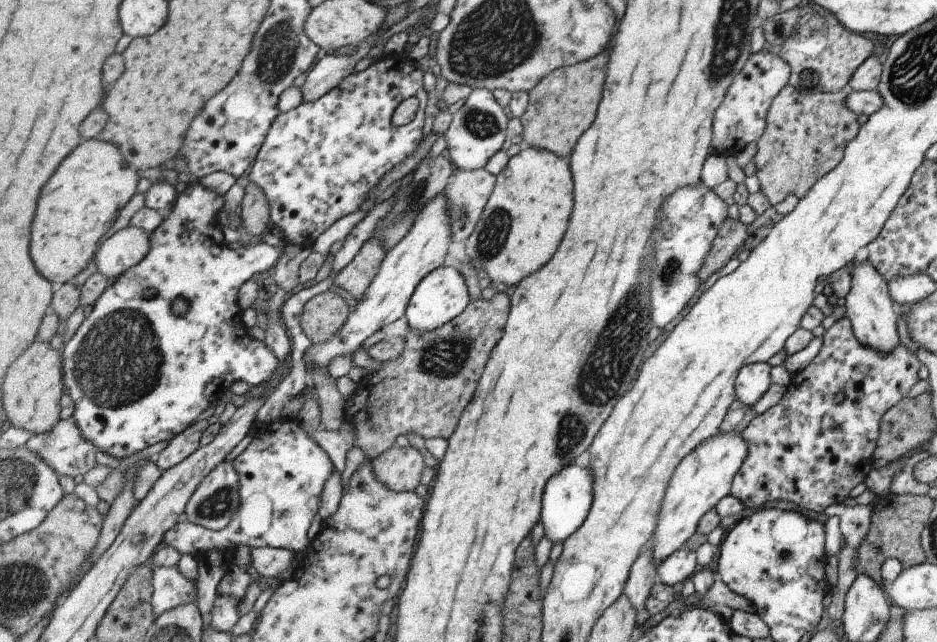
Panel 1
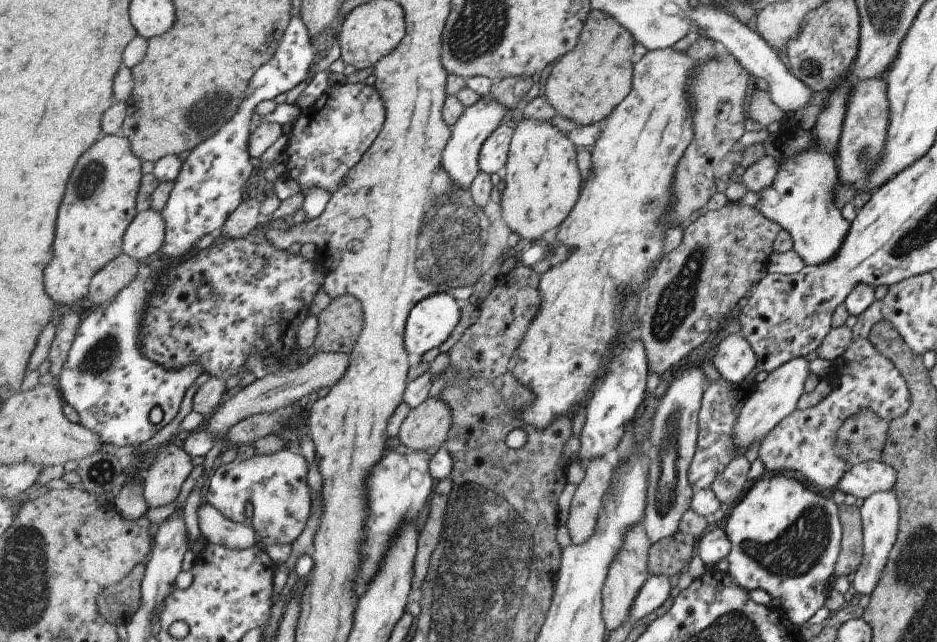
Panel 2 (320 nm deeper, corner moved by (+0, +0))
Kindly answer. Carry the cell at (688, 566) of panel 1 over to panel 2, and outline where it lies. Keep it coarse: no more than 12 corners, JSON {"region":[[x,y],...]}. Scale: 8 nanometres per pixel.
{"region":[[653,575],[639,591],[630,620],[653,614],[672,596],[668,576]]}

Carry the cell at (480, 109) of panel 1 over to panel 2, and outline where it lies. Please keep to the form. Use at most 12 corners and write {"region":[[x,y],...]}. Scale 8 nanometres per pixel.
{"region":[[507,124],[488,138],[480,154],[482,171],[507,168],[515,128]]}

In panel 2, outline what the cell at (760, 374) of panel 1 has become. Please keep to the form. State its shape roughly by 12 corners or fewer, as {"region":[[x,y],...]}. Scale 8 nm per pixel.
{"region":[[739,333],[725,335],[712,354],[719,376],[733,384],[756,363]]}

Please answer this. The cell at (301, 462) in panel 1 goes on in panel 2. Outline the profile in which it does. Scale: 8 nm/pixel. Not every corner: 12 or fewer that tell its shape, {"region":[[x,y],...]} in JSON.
{"region":[[295,449],[211,467],[205,499],[254,508],[265,548],[293,546],[314,504]]}

